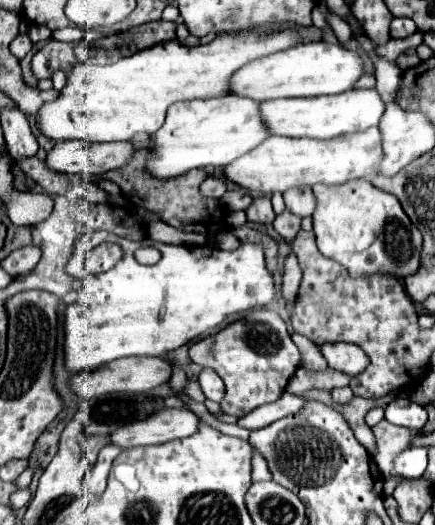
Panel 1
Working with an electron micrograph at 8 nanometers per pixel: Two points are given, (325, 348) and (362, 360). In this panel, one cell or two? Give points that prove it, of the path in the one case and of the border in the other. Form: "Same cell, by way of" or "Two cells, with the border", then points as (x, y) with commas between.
Same cell, by way of (357, 357)

